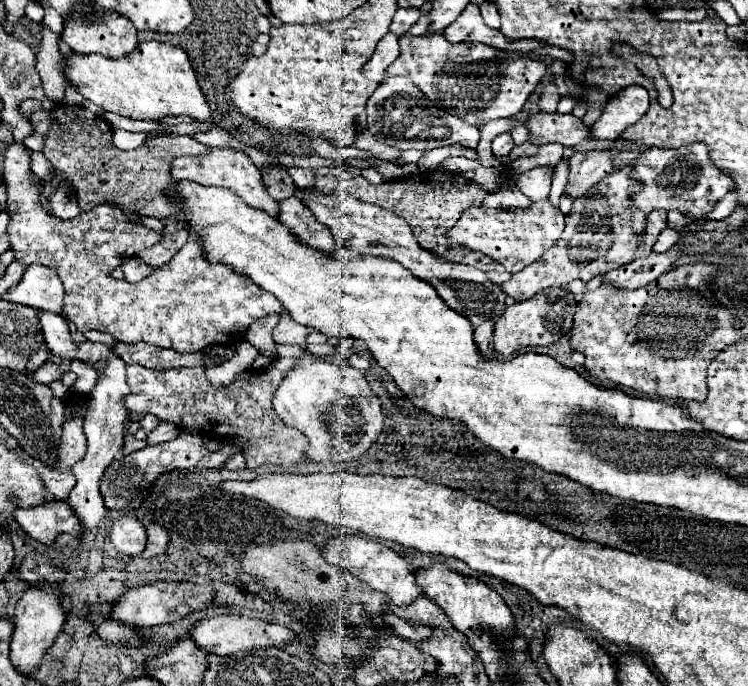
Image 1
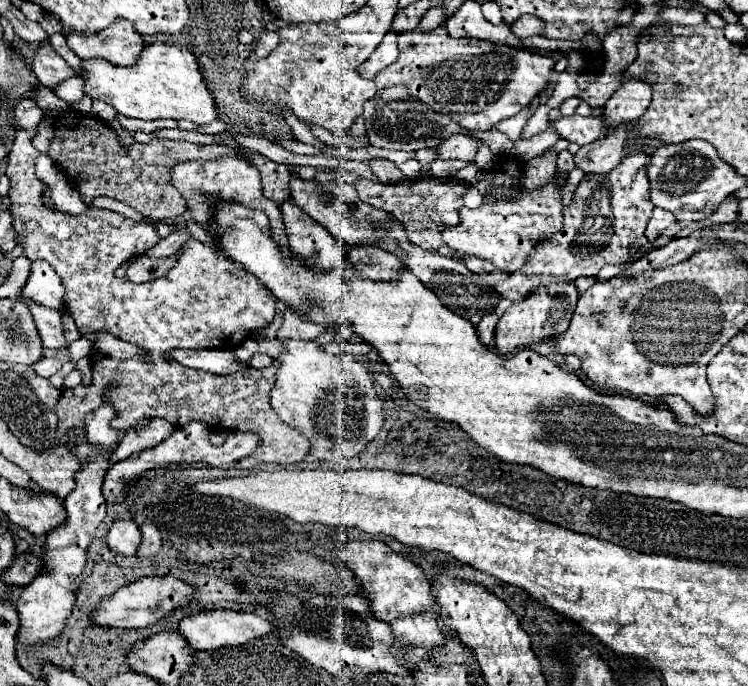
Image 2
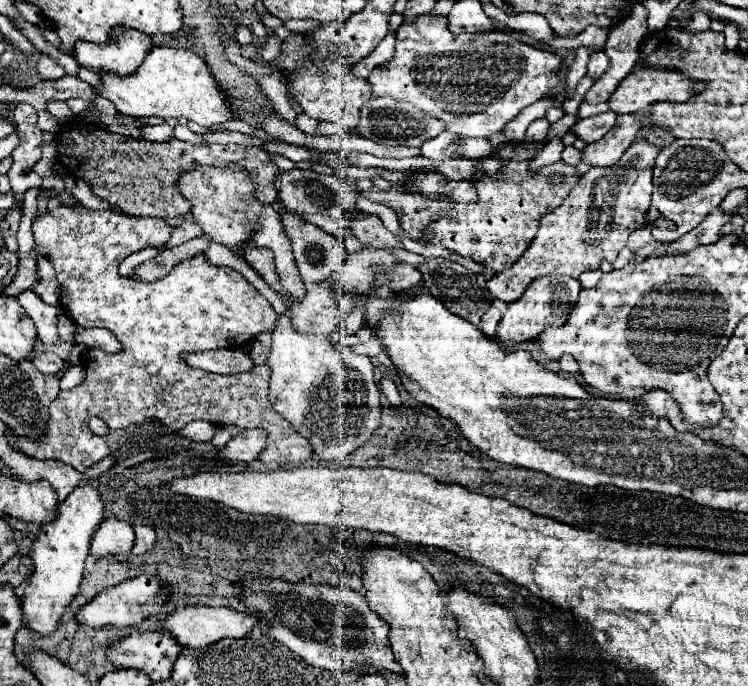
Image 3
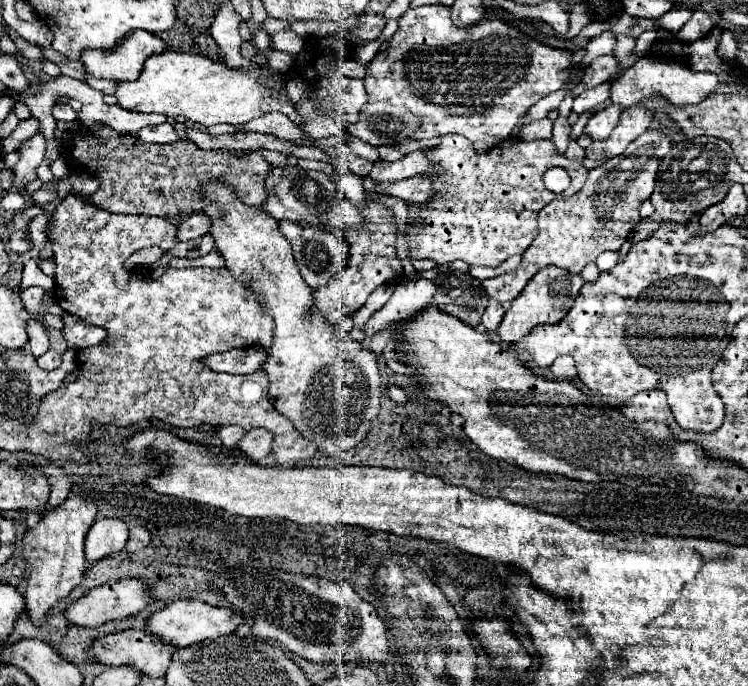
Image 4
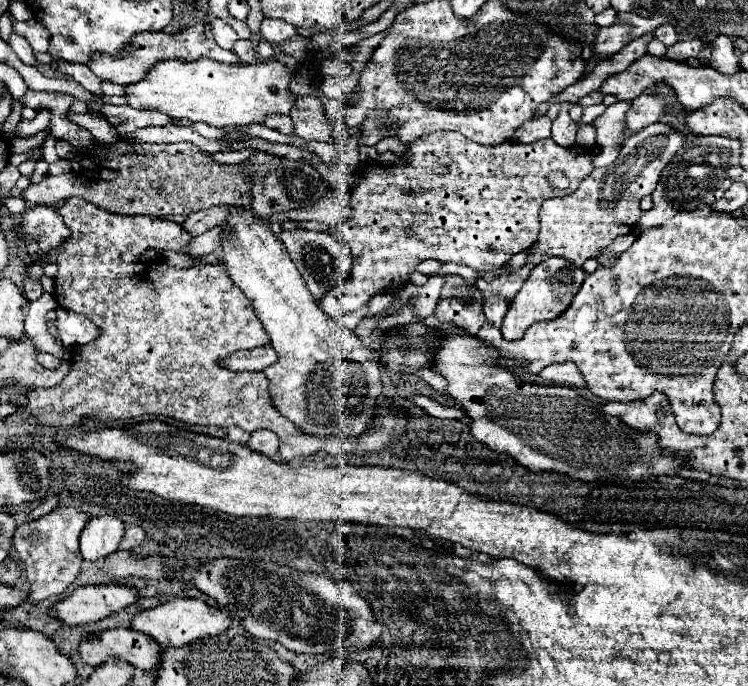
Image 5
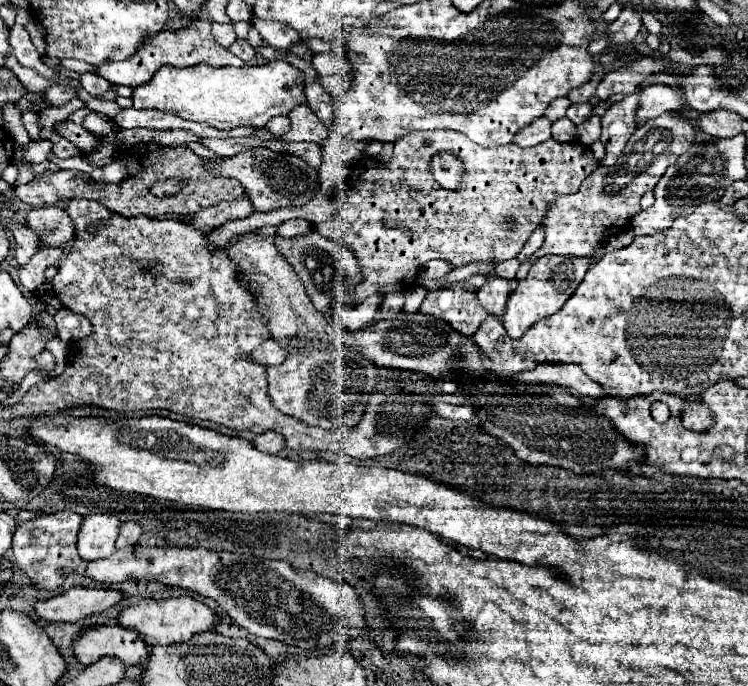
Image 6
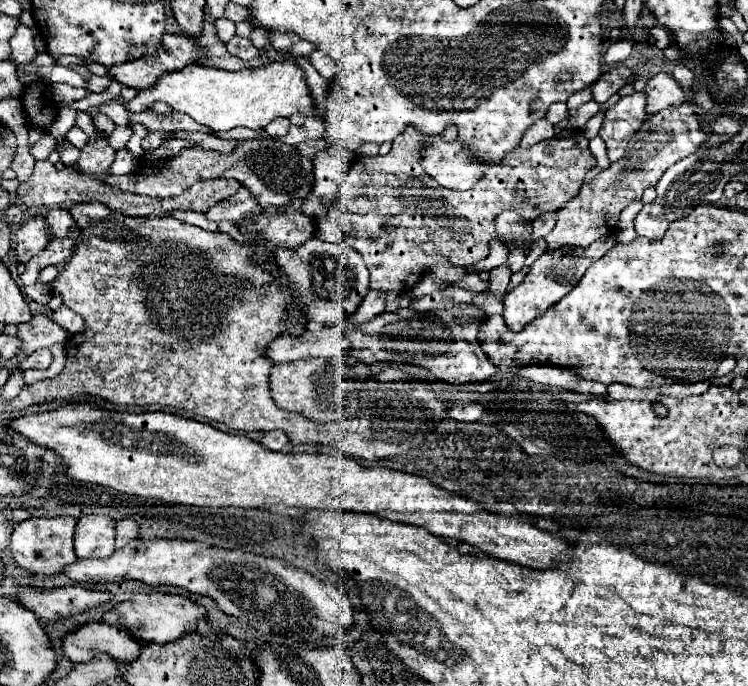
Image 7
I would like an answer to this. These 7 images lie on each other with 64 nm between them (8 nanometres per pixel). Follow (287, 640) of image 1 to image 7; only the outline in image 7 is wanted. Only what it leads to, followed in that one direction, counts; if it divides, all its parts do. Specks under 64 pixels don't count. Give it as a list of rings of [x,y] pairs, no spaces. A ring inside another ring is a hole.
[[[134,594],[130,602],[122,602],[116,604],[116,608],[112,608],[108,612],[108,616],[104,616],[104,622],[112,622],[118,624],[120,628],[132,632],[136,636],[136,640],[148,644],[148,642],[156,642],[156,644],[168,644],[174,642],[190,632],[196,630],[198,622],[206,618],[206,608],[192,602],[186,596],[174,596],[174,594]]]

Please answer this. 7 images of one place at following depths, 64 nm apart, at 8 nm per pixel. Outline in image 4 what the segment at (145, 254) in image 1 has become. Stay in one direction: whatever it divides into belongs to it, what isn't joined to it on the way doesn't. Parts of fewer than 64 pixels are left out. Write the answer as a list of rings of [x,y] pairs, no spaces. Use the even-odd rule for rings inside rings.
[[[196,212],[196,214],[190,214],[188,218],[184,218],[178,224],[176,238],[180,242],[186,242],[186,240],[192,240],[192,238],[204,236],[206,232],[208,232],[208,220],[204,220],[204,216],[200,216],[200,212]]]

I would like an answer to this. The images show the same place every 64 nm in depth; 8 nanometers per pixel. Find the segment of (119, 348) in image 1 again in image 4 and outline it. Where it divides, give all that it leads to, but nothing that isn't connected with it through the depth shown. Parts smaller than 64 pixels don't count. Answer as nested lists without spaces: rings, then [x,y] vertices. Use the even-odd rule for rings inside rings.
[[[64,314],[62,318],[64,318],[62,334],[64,334],[64,338],[72,350],[82,350],[82,348],[106,344],[108,332],[104,328],[84,324],[80,318],[70,316],[70,314]],[[240,348],[240,350],[228,350],[228,352],[216,352],[204,356],[200,362],[208,366],[214,372],[226,372],[226,374],[252,374],[260,370],[262,362],[266,360],[266,352],[258,348]]]

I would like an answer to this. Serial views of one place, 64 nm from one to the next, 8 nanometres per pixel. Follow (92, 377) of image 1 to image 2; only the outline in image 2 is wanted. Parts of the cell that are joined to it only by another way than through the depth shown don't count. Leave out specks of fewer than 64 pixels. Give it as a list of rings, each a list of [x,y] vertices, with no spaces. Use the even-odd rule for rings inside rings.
[[[80,358],[76,364],[74,364],[74,370],[78,370],[82,374],[82,382],[84,386],[90,386],[92,382],[92,364],[90,364],[90,358]]]

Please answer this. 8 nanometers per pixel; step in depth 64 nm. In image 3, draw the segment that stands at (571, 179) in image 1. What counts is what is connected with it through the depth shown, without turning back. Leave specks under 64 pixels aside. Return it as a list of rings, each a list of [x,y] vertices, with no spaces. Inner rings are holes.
[[[620,116],[616,120],[616,126],[602,140],[592,142],[582,150],[582,162],[600,168],[614,166],[626,152],[626,148],[634,142],[638,132],[640,132],[638,116]]]

